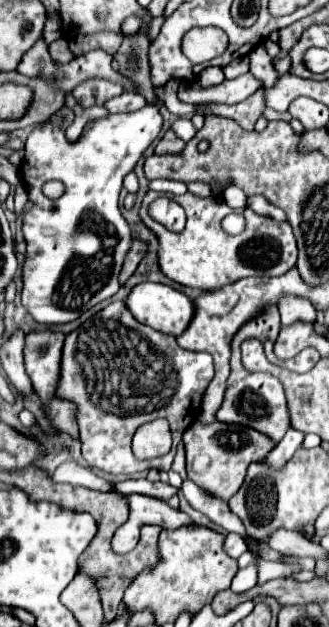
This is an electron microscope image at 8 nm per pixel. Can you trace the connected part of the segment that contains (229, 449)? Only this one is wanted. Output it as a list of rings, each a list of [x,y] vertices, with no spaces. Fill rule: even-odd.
[[[195,421],[183,435],[185,451],[187,451],[187,475],[193,483],[205,489],[209,495],[229,501],[241,487],[247,467],[255,461],[261,461],[269,449],[273,449],[273,441],[255,429],[245,425],[229,425],[229,423],[211,423],[201,425]]]

